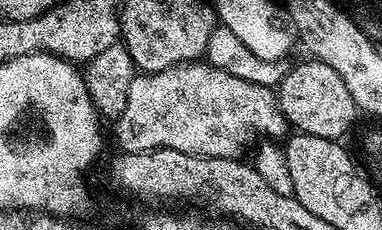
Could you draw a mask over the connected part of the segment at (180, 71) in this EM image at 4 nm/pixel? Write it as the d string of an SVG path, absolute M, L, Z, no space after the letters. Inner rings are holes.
M206 61L184 63L165 71L136 73L130 83L125 111L120 114L116 124L116 139L125 152L174 149L206 158L240 159L240 139L247 135L264 135L260 137L280 141L290 131L290 124L280 109L273 88L242 81L222 69L211 67Z

